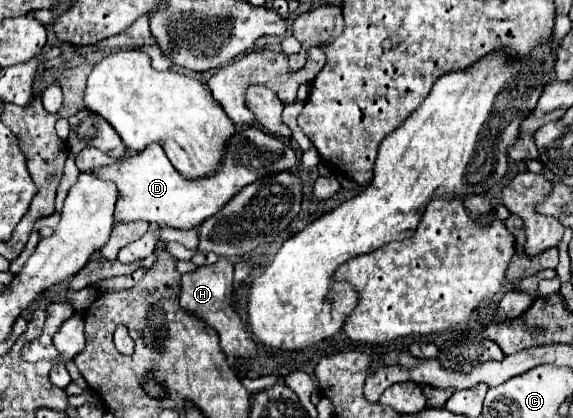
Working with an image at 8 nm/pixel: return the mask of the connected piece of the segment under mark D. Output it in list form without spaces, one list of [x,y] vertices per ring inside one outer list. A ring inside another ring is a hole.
[[[240,129],[226,145],[226,157],[222,169],[216,175],[188,181],[184,179],[168,161],[166,153],[158,143],[148,145],[130,157],[116,163],[94,169],[92,173],[104,181],[114,181],[118,187],[116,221],[148,221],[154,227],[174,227],[174,229],[194,229],[204,219],[212,217],[220,207],[224,207],[244,185],[250,185],[258,177],[278,171],[294,171],[298,159],[290,147],[284,147],[278,139],[270,143],[258,141],[258,129]]]

